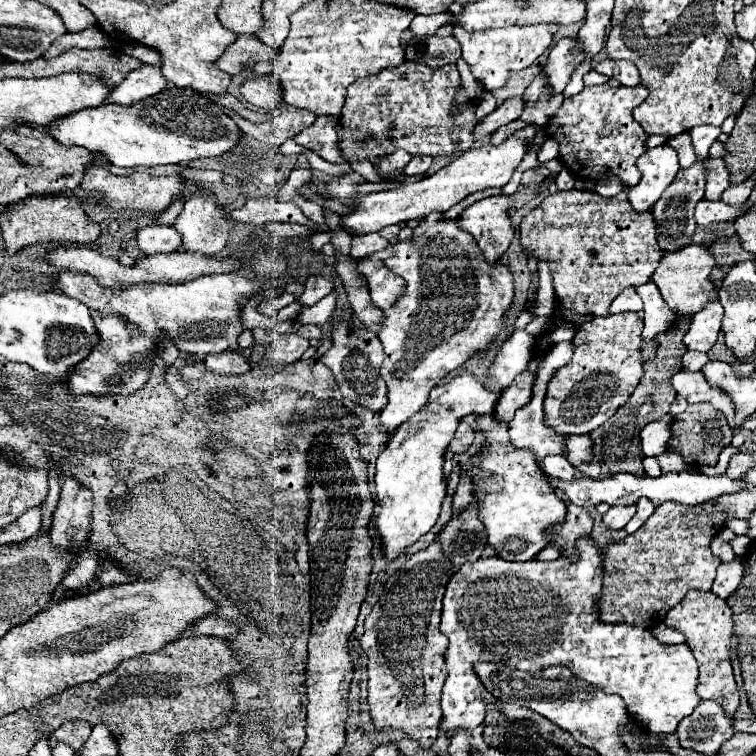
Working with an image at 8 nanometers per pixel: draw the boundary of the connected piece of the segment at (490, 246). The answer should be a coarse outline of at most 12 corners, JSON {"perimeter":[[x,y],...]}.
{"perimeter":[[507,196],[483,198],[455,220],[495,264],[513,240]]}

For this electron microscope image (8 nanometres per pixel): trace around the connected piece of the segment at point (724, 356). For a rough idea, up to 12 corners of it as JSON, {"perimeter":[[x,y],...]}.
{"perimeter":[[723,332],[707,354],[711,360],[729,360],[735,354],[727,348]]}

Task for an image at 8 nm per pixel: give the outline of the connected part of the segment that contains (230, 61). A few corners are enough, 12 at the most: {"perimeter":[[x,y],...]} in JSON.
{"perimeter":[[255,36],[237,38],[215,68],[233,74],[245,62],[273,60],[271,50]]}

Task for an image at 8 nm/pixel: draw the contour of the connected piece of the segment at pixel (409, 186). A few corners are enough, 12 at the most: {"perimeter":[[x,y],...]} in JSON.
{"perimeter":[[537,126],[483,144],[417,182],[367,194],[343,226],[355,234],[445,212],[503,188]]}

